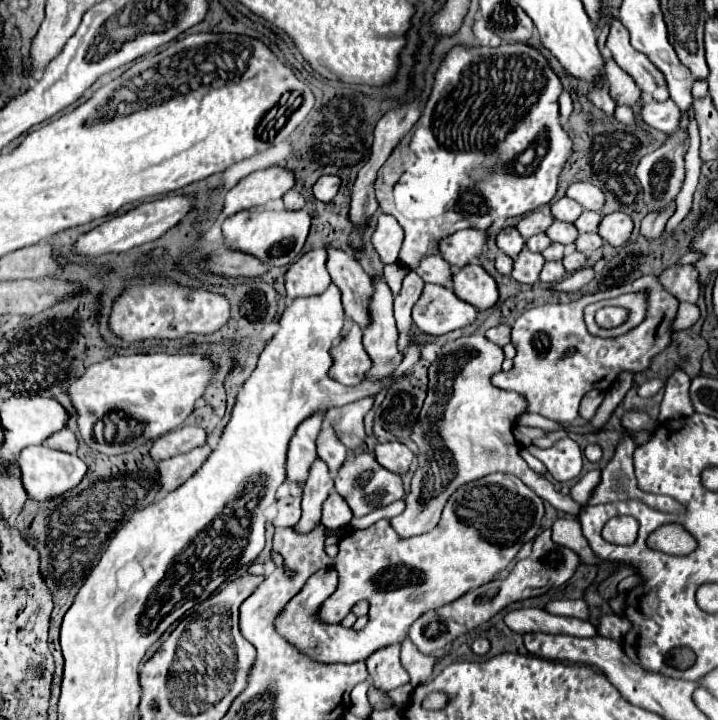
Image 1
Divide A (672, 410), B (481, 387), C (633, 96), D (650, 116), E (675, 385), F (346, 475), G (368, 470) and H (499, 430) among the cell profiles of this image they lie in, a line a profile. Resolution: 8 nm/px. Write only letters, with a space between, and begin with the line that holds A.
A E
B H
C
D
F G

